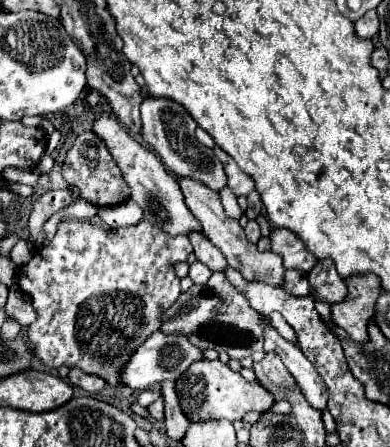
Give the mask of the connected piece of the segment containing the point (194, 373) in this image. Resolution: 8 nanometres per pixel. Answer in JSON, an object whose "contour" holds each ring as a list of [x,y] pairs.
{"contour":[[[195,361],[191,369],[187,369],[177,379],[177,395],[181,401],[183,413],[189,417],[189,421],[209,421],[209,419],[229,419],[237,421],[249,411],[267,411],[273,407],[271,393],[263,389],[257,381],[245,381],[239,373],[231,371],[221,361]]]}

